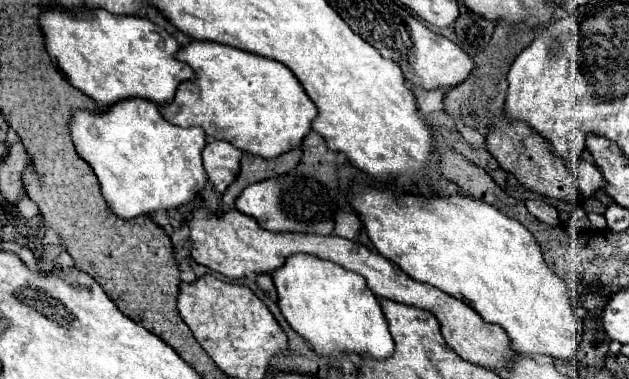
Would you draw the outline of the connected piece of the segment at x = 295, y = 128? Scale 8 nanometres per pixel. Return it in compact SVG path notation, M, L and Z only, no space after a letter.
M198 40L190 42L188 46L182 46L178 52L178 60L192 66L192 70L196 72L196 80L180 84L176 98L170 104L160 106L162 116L176 126L184 126L184 128L198 126L206 132L208 138L226 140L236 148L240 148L242 152L250 152L260 158L276 158L288 150L298 148L304 136L308 134L310 124L318 116L318 110L308 98L308 94L304 92L302 84L296 80L292 70L280 62L232 46L224 46L216 42L198 42Z

